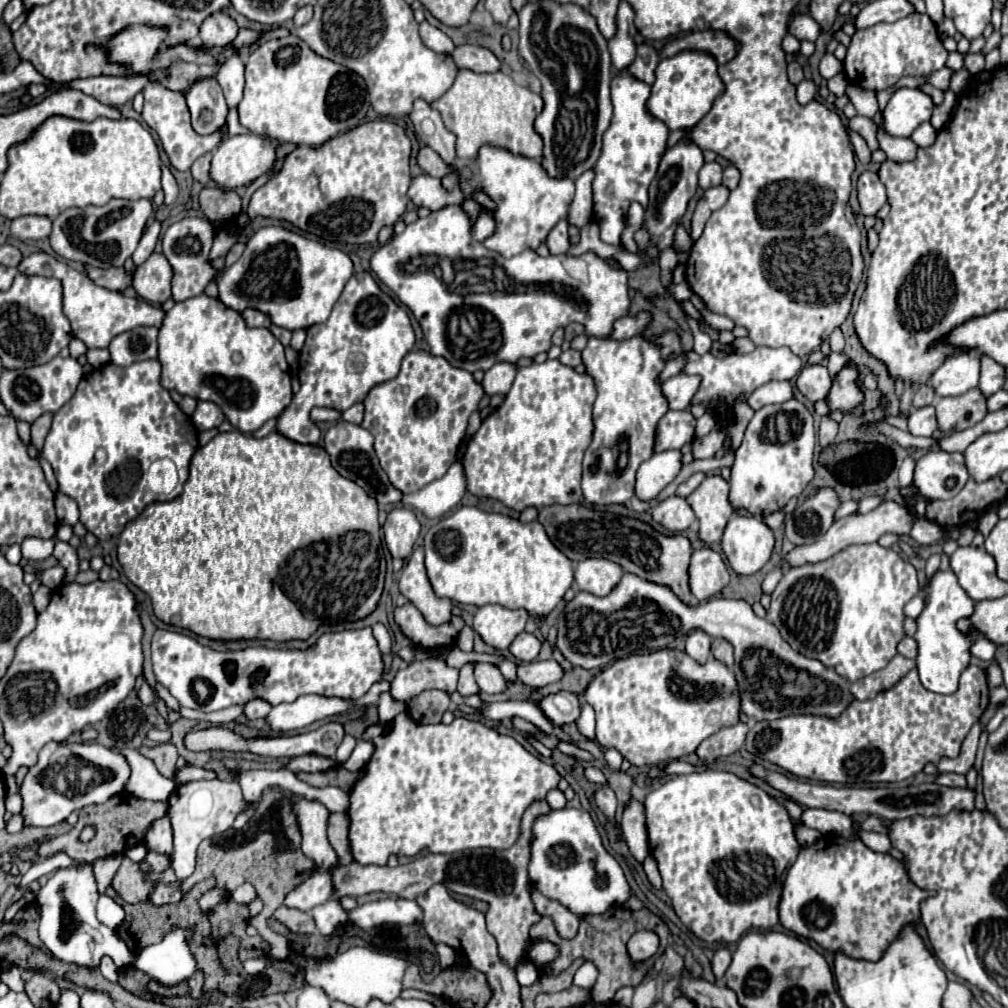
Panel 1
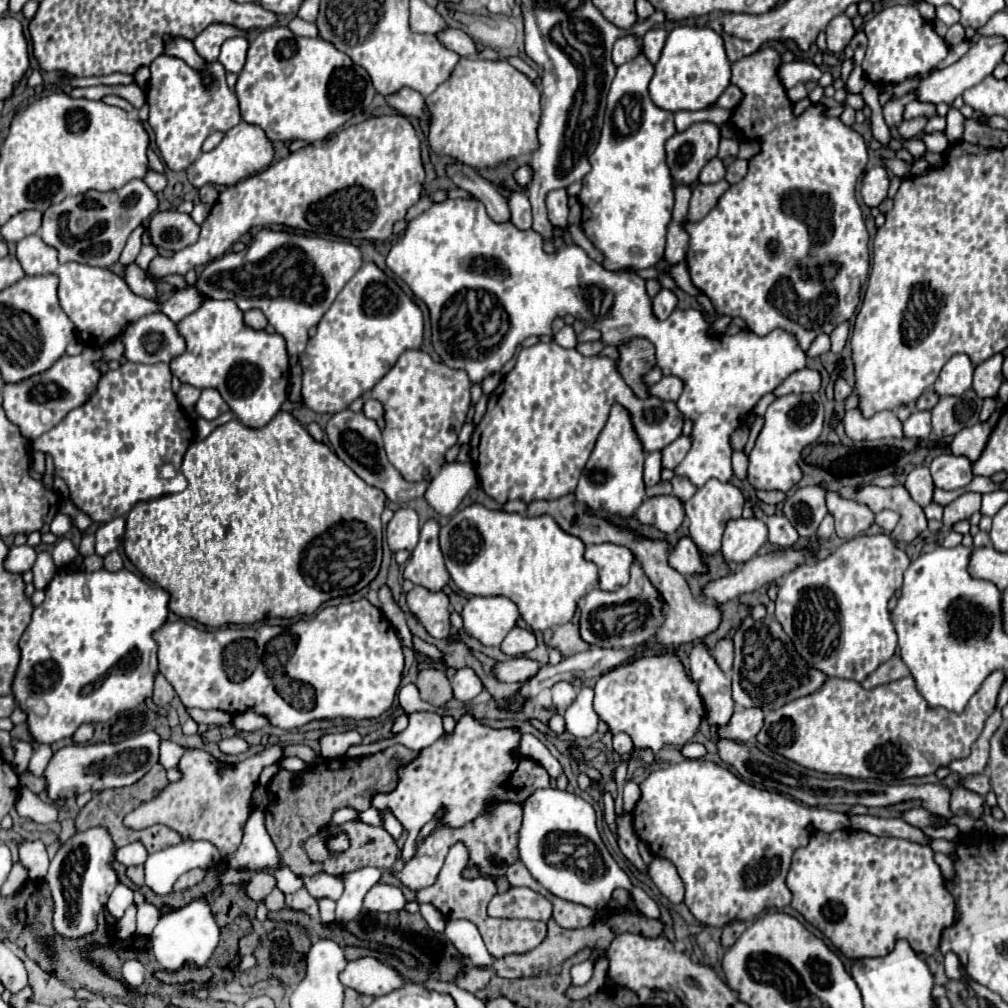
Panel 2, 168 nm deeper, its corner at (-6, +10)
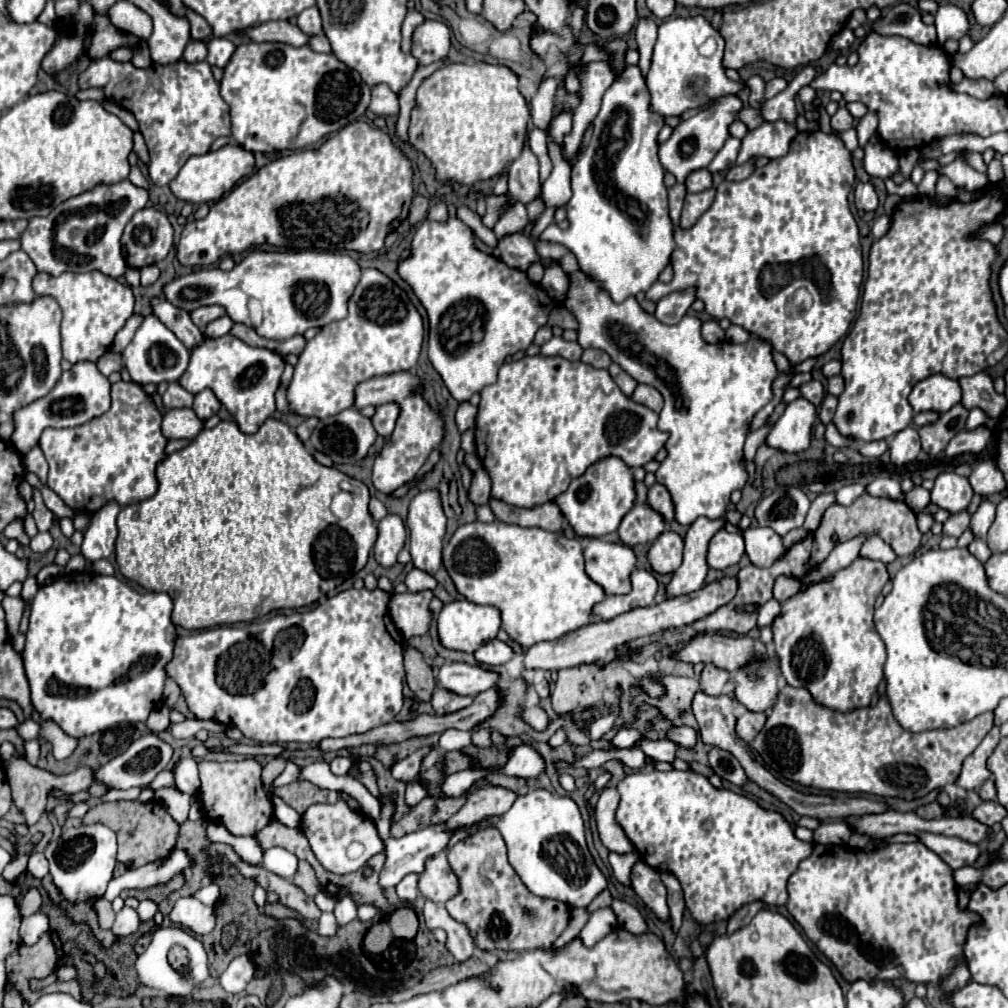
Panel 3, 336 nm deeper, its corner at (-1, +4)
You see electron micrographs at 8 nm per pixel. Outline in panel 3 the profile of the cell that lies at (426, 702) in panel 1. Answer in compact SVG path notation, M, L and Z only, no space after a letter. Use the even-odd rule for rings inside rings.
M414 647L404 649L404 665L406 665L406 681L418 701L430 701L436 689L436 675L432 667L424 661L422 653Z

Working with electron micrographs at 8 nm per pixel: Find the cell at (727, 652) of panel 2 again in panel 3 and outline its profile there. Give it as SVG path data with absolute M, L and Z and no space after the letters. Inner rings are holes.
M708 663L708 665L704 667L704 671L702 671L700 685L702 685L702 689L704 689L706 693L710 693L710 695L720 695L722 689L726 687L728 679L730 679L730 673L728 673L726 669L720 669L720 667Z

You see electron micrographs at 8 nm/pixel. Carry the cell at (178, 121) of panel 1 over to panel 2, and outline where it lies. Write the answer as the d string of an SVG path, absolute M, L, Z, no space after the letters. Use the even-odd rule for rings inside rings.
M159 55L151 63L145 101L149 105L149 125L155 133L155 143L165 167L171 171L187 169L201 155L201 145L213 131L225 133L241 123L239 101L227 87L225 69L219 61L207 63L207 71L195 71L181 59ZM203 75L211 75L215 83L211 83L211 87L203 87Z

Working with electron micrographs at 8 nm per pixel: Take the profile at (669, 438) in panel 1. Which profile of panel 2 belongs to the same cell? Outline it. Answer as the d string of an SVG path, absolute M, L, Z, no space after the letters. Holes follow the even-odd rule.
M555 341L537 343L529 349L521 349L515 367L501 379L497 389L489 395L487 411L483 421L475 427L471 437L471 463L475 465L477 477L483 491L499 503L519 499L523 503L539 499L559 499L577 489L579 473L583 471L599 433L603 431L611 405L627 407L633 417L635 435L643 443L647 453L661 451L673 443L683 429L683 415L677 411L673 401L663 401L657 397L639 399L623 381L617 371L617 363L609 357L585 357L577 349L563 349Z

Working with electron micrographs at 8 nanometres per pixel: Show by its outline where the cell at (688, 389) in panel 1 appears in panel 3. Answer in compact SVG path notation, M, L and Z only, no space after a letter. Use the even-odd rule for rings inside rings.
M638 385L636 391L634 391L634 395L632 395L632 399L636 403L640 403L640 405L646 405L646 407L654 409L656 413L660 413L662 411L662 405L664 405L662 393L658 389L650 387L650 385Z

